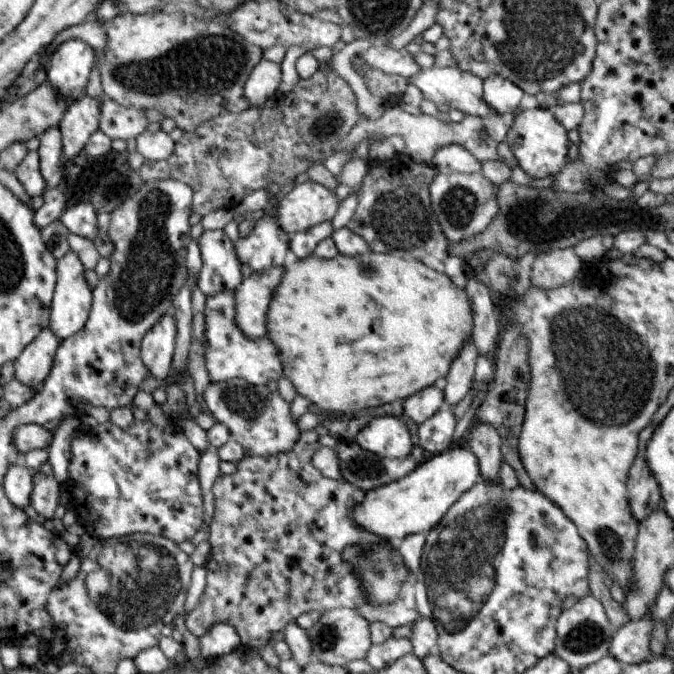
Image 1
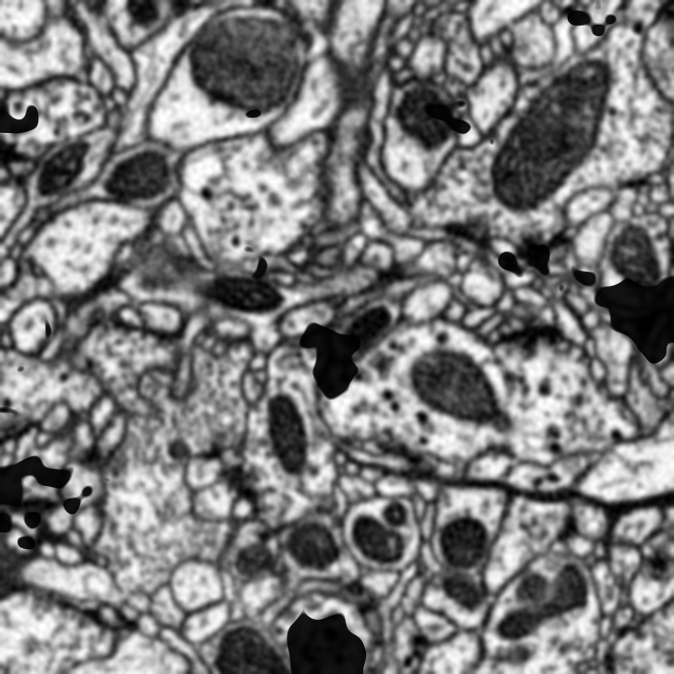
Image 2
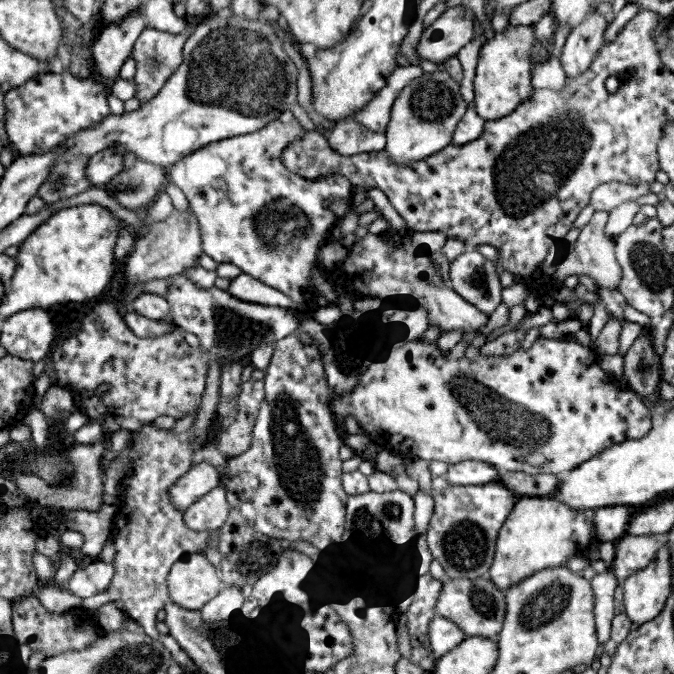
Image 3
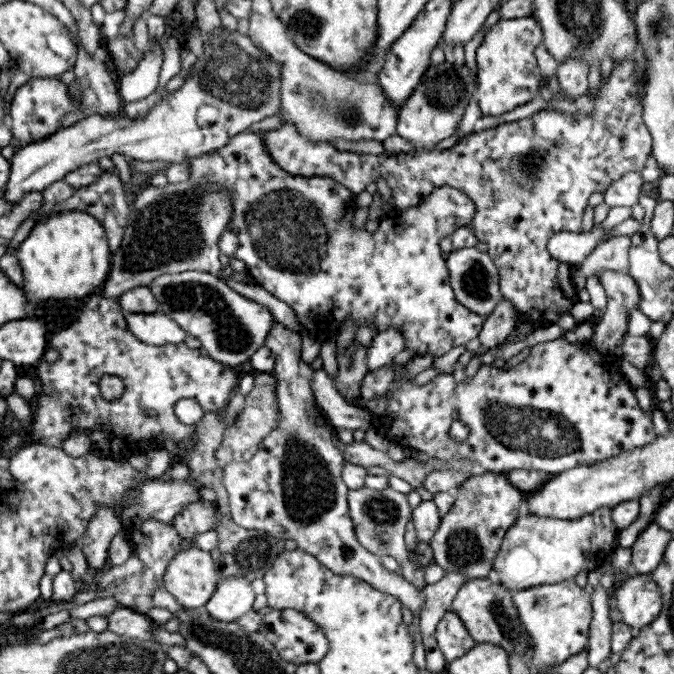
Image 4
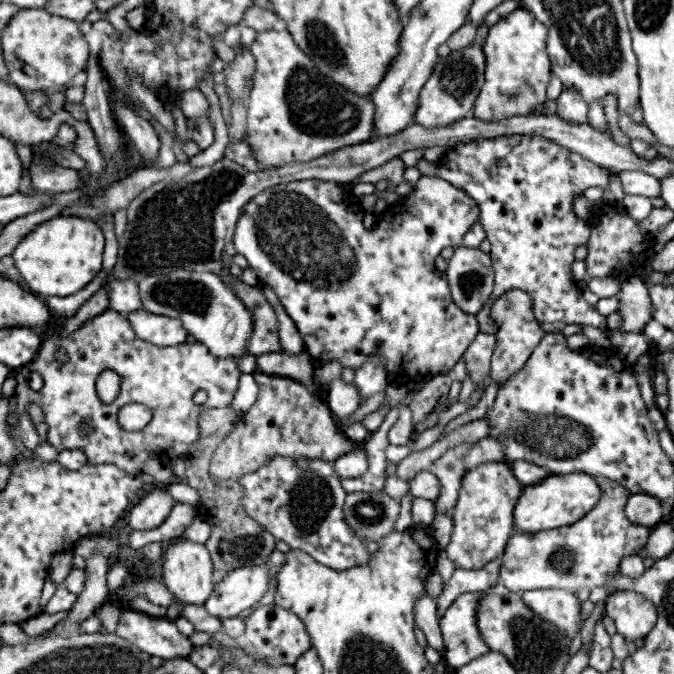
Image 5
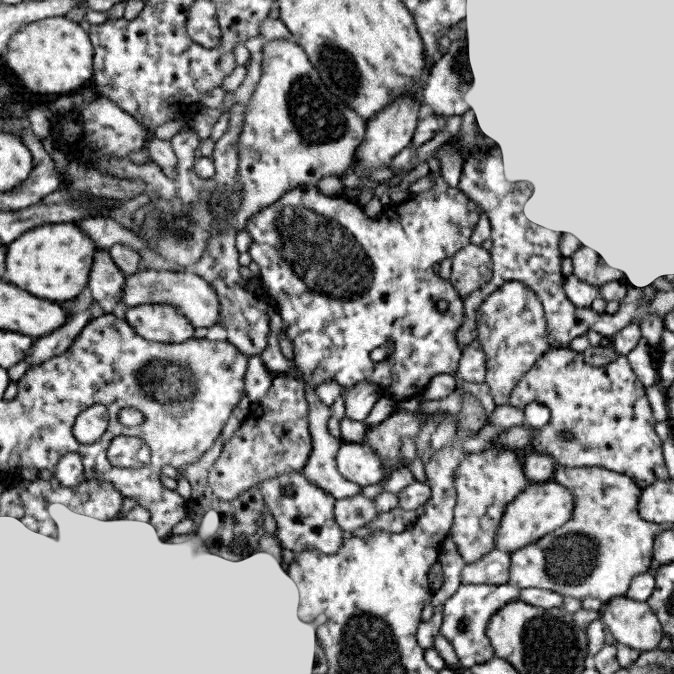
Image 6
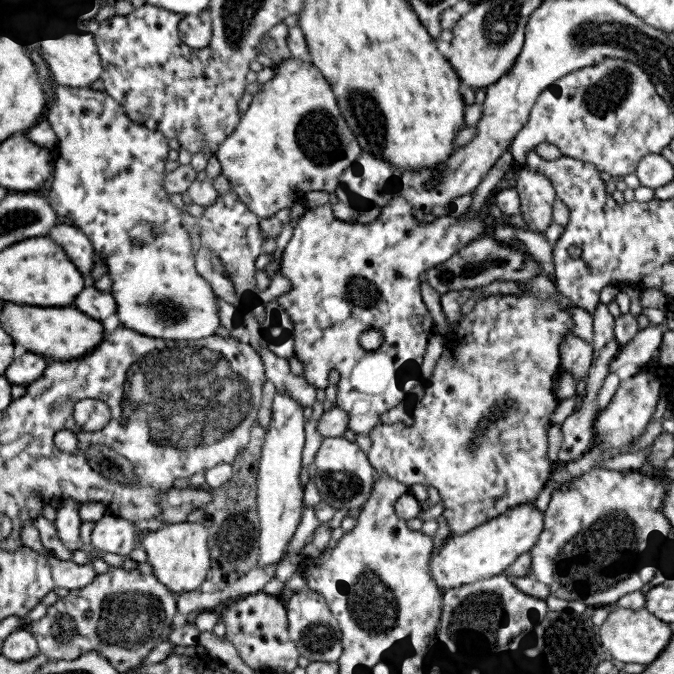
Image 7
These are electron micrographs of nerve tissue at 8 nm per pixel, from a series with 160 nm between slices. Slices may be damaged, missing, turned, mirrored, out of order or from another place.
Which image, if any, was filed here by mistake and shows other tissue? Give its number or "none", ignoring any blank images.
1

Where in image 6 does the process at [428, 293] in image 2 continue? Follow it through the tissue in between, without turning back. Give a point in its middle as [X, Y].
[359, 399]

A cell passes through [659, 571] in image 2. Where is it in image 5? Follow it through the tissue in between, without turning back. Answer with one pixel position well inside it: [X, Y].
[634, 616]

